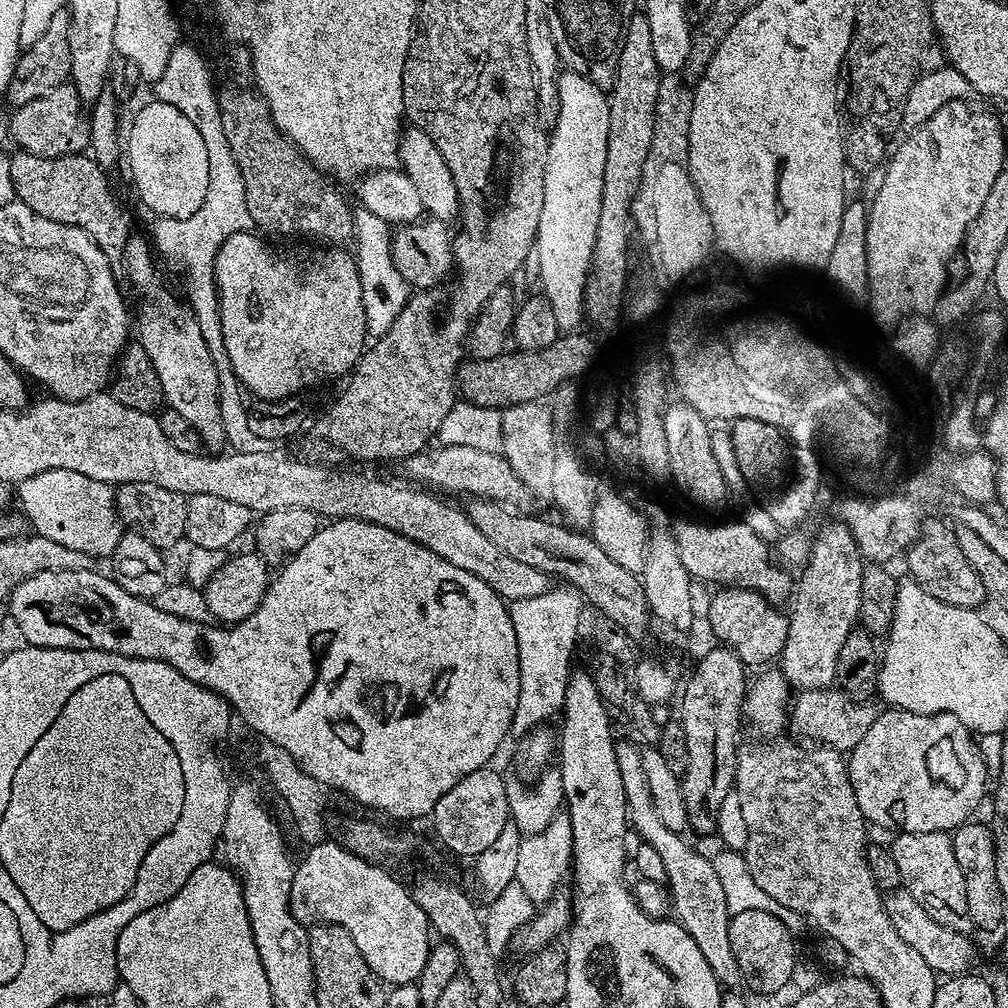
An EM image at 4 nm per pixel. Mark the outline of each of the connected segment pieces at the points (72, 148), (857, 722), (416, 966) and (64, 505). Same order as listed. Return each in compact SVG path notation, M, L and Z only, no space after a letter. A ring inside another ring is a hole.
M71 82L54 86L50 94L42 94L42 98L26 102L26 106L15 109L11 114L13 116L6 120L8 134L19 151L42 158L58 158L81 155L89 147L90 124L86 119L86 108L75 84Z
M832 688L800 692L797 697L790 708L791 735L801 736L796 738L804 742L815 742L841 754L851 753L852 748L862 742L862 734L870 730L878 715L878 708L875 708L872 702L850 702L843 692Z
M327 838L321 841L320 844L311 845L306 851L308 853L305 854L304 861L302 861L301 864L299 861L299 863L295 865L292 881L290 882L290 902L288 903L290 914L299 922L299 924L305 926L314 924L333 924L342 930L346 930L350 934L351 940L360 951L361 956L363 956L363 960L367 964L368 969L370 969L377 979L380 979L383 983L390 986L415 983L419 979L422 970L425 968L426 958L429 956L429 950L432 945L430 927L425 912L420 909L411 893L407 890L407 887L405 886L404 888L396 879L392 878L390 873L383 872L385 869L381 867L379 863L370 863L366 860L357 859L356 856L352 855L341 843L337 842L337 844L335 844L332 840L332 838Z
M46 470L42 474L34 474L20 481L18 485L18 504L26 517L27 523L32 524L39 535L50 538L62 546L75 552L84 553L85 557L111 557L114 546L118 546L122 535L122 521L116 515L116 502L113 485L103 484L94 478L86 478L82 474L74 474L74 470Z

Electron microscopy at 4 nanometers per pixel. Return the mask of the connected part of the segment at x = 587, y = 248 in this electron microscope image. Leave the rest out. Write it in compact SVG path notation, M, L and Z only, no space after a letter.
M574 70L561 71L556 79L558 86L558 118L551 125L546 154L546 178L542 190L542 218L538 218L534 260L540 271L542 295L550 302L554 318L561 330L581 327L584 315L584 287L588 277L590 258L594 250L594 234L598 230L598 214L602 206L602 170L606 170L606 138L610 130L608 97L605 89L594 86Z

